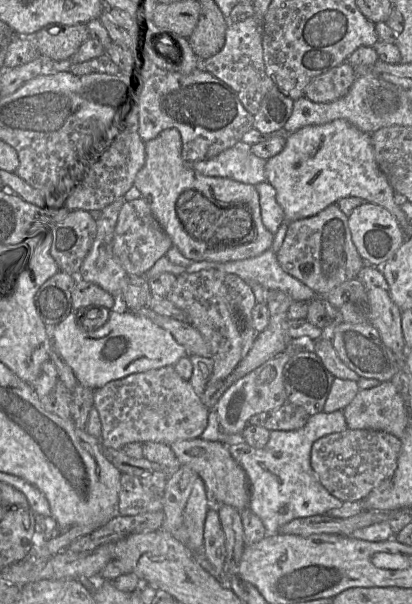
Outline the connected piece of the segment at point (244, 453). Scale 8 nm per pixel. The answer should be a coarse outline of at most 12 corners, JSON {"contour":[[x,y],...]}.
{"contour":[[343,410],[255,449],[228,446],[267,535],[343,501],[311,466],[313,443],[347,430]]}

